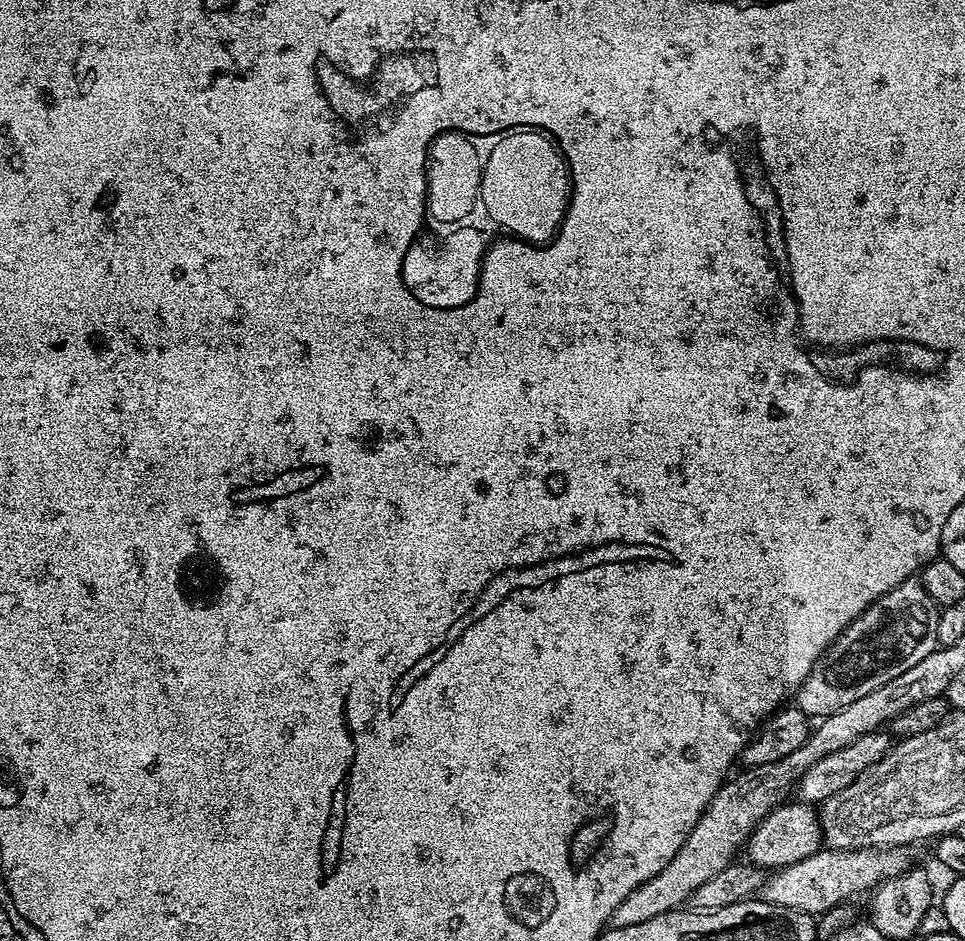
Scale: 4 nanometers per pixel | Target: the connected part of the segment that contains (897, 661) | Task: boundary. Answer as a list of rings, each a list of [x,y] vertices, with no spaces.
[[[919,579],[904,580],[894,586],[894,590],[882,594],[882,598],[878,598],[866,611],[858,614],[858,618],[854,618],[854,622],[850,622],[850,626],[846,626],[842,634],[838,634],[836,641],[820,655],[808,677],[799,684],[794,693],[795,707],[801,708],[809,718],[823,718],[850,706],[850,702],[858,702],[858,698],[870,694],[870,690],[886,686],[890,678],[898,678],[898,674],[910,670],[910,666],[918,666],[918,662],[922,662],[926,654],[936,651],[938,647],[937,615],[938,605],[933,602],[932,595],[925,590]]]

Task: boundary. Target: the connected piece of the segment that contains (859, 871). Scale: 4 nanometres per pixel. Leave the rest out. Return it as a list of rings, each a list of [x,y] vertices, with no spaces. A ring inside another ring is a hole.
[[[903,847],[859,848],[853,852],[821,850],[802,862],[773,871],[764,881],[762,899],[768,904],[786,906],[790,910],[806,912],[816,918],[833,908],[843,905],[847,896],[867,893],[886,878],[897,876],[909,867],[910,860]]]

